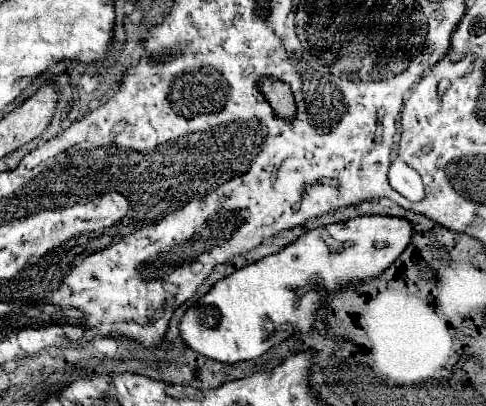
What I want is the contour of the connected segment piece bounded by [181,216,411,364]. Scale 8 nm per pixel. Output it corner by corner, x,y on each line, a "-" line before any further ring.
357,216
345,222
307,230
281,252
247,264
219,280
197,304
185,312
181,320
181,336
195,352
217,362
235,364
241,360
257,360
273,346
291,338
293,332
311,332
319,308
327,302
327,298
321,298
323,294
355,290
357,284
373,280
385,272
407,248
409,236
409,222
391,216

